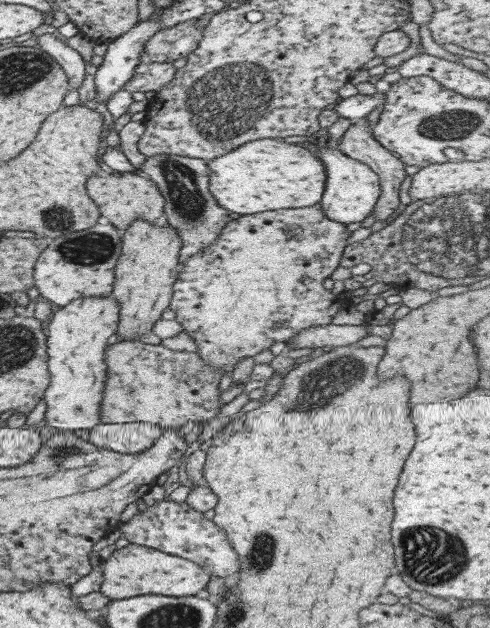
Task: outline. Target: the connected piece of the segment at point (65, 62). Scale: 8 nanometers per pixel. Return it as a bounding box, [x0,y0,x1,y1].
[36,27,85,91]

